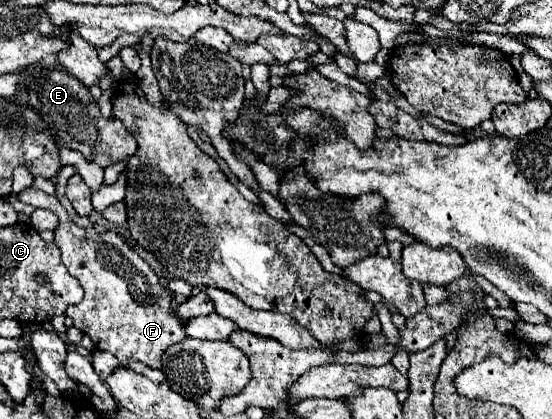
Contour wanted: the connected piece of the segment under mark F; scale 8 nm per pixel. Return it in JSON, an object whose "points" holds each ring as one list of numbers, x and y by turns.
{"points":[[30,186,18,194,18,200,32,204,34,208,48,208,60,218,60,226,54,230,54,242,62,250,64,266,84,288,84,300,66,310,66,316,74,320,74,326,90,336,96,348,112,352,120,364,134,358,150,368,160,368,160,354,186,336,182,322,170,312,172,296,160,284,154,270,132,252,116,232,96,234,94,230,78,228,56,196]]}

